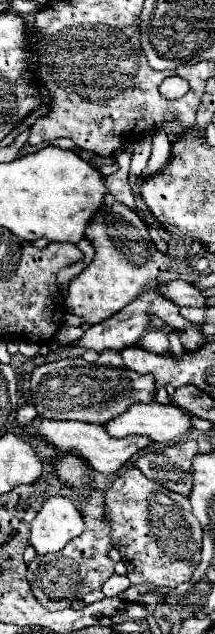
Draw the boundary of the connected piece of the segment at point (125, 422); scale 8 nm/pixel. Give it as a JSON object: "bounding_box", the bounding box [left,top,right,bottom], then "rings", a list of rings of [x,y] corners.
{"bounding_box":[102,401,192,441],"rings":[[[158,401],[150,403],[134,403],[124,413],[116,415],[114,419],[102,425],[112,437],[126,437],[126,435],[144,435],[152,441],[180,441],[192,429],[190,417],[174,407],[162,405]]]}

